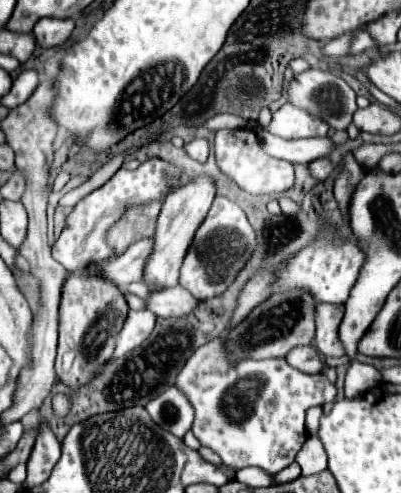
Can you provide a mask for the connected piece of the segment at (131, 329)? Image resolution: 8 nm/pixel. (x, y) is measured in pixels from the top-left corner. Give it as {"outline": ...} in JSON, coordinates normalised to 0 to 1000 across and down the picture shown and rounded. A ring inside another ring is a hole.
{"outline":[[[367,627],[357,631],[322,631],[312,659],[302,675],[292,680],[292,704],[287,704],[287,724],[307,724],[327,708],[347,704],[382,671],[387,663],[387,639]]]}

